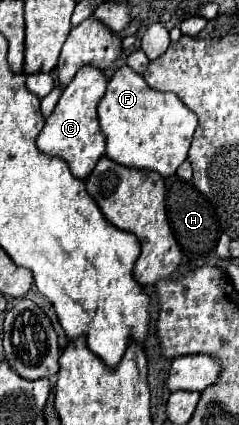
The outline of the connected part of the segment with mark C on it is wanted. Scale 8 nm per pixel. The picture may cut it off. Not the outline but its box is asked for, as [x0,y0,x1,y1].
[37,67,107,179]

